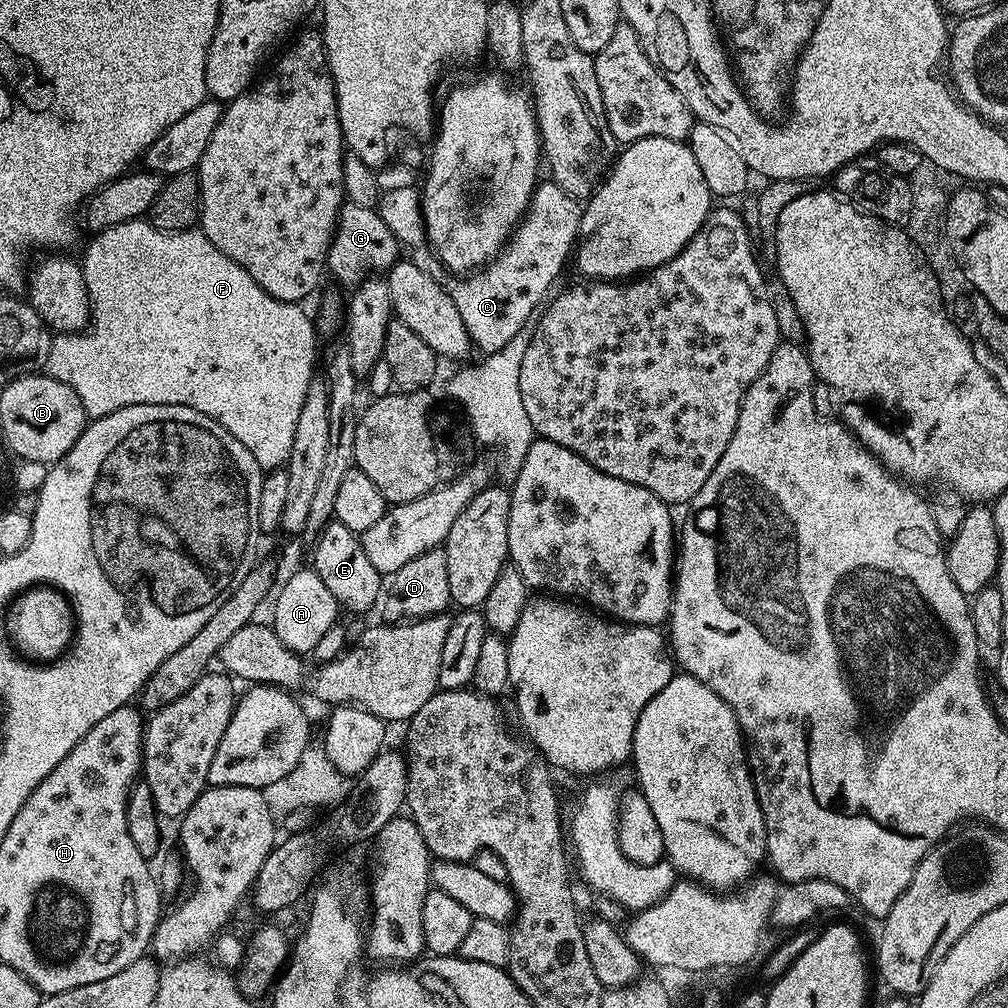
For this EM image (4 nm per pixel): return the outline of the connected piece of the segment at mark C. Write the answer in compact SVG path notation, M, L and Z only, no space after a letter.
M553 184L537 185L536 194L532 197L528 211L516 225L515 232L509 236L504 249L475 274L461 279L464 280L461 284L451 286L453 302L457 304L458 312L462 316L476 352L478 350L480 354L489 354L500 350L525 325L526 318L534 308L545 303L546 292L559 276L567 258L569 261L577 243L582 212L583 205L568 195L567 189Z

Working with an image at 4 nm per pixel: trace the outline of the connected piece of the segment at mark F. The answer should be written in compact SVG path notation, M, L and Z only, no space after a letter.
M137 218L110 226L103 232L95 233L91 239L88 249L84 252L84 260L82 259L92 311L91 321L82 332L53 335L50 354L46 358L43 371L58 382L70 386L70 390L78 394L84 407L85 417L95 418L114 414L119 408L139 404L190 406L198 410L198 414L206 414L206 418L230 430L230 434L234 434L234 438L238 438L238 442L242 442L242 446L246 446L246 450L254 454L261 469L283 469L288 462L290 446L294 446L294 426L298 426L298 413L302 410L302 402L306 402L308 388L314 379L312 371L316 368L318 328L313 317L311 320L300 309L303 307L299 303L279 300L266 294L266 290L262 290L262 286L258 286L258 282L254 282L254 278L250 278L250 274L246 274L246 270L242 270L238 262L226 258L226 254L222 254L222 250L218 250L218 246L214 246L214 242L210 242L210 238L206 238L199 230L163 232L148 223L147 219Z

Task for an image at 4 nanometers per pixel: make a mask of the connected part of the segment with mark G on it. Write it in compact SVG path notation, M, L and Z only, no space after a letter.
M347 202L340 207L340 217L336 220L336 232L332 236L332 245L328 248L326 268L330 276L332 272L333 278L345 290L356 288L357 285L368 279L373 270L389 269L401 259L401 256L400 241L394 238L390 226L386 226L386 222L382 222L376 208L354 206Z

